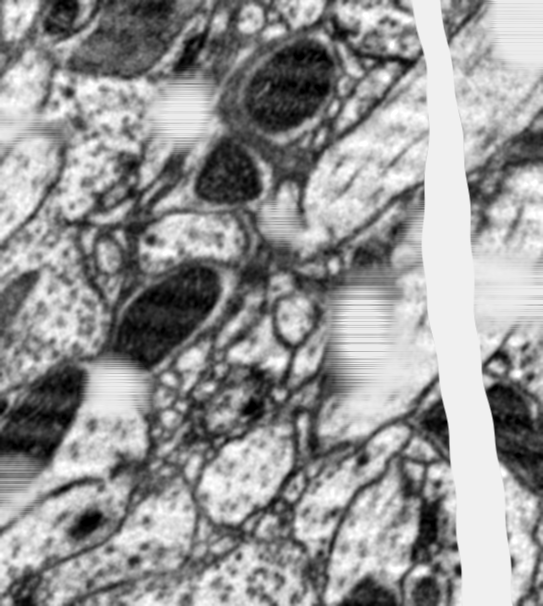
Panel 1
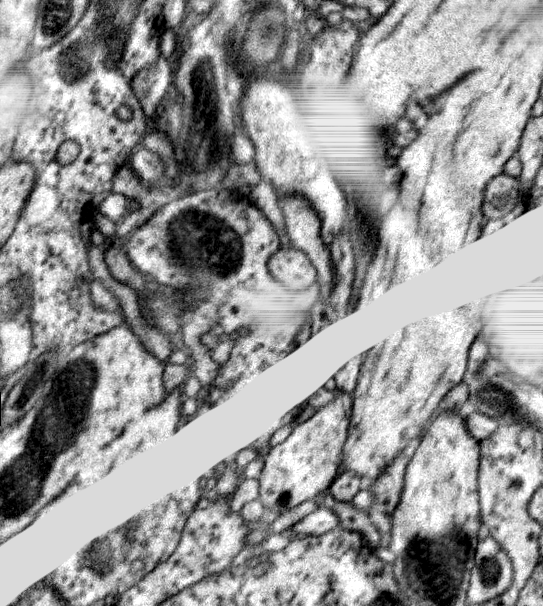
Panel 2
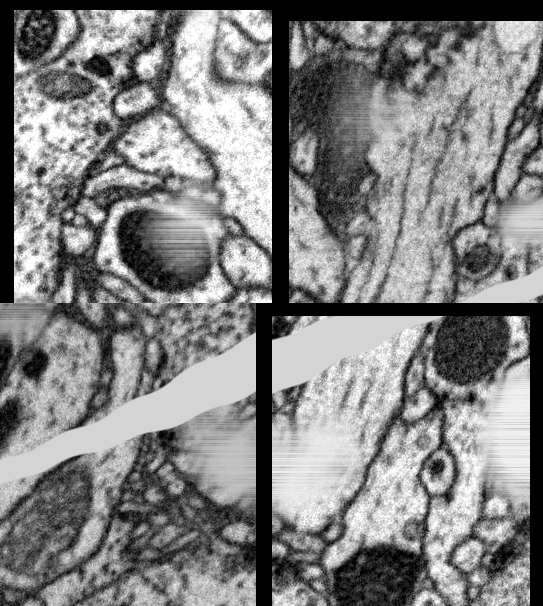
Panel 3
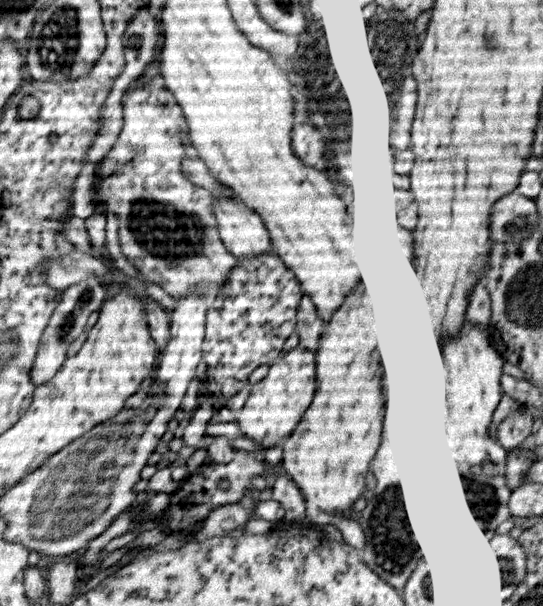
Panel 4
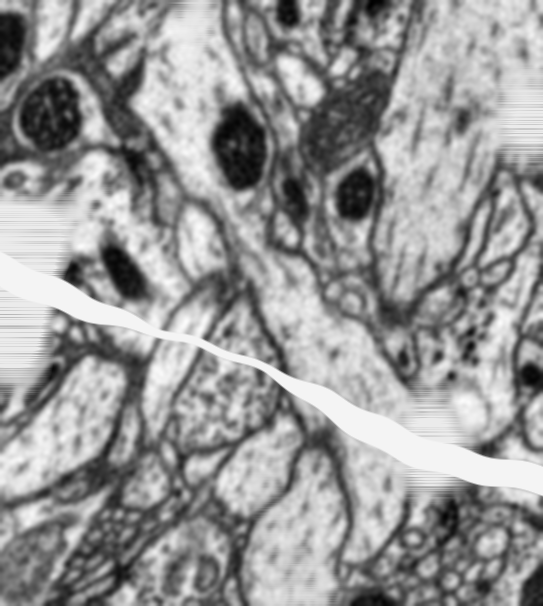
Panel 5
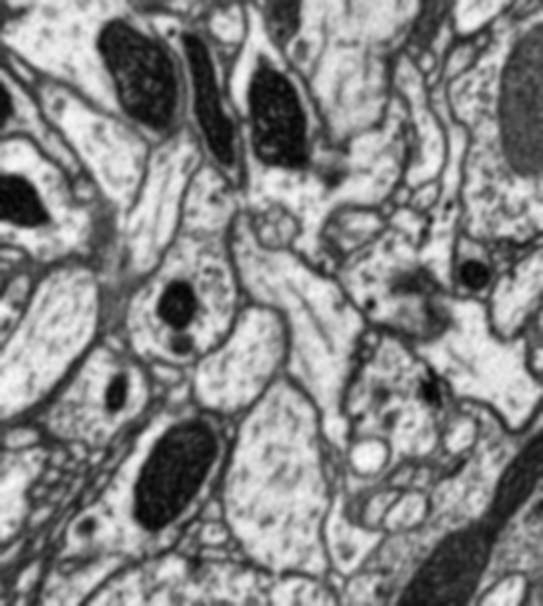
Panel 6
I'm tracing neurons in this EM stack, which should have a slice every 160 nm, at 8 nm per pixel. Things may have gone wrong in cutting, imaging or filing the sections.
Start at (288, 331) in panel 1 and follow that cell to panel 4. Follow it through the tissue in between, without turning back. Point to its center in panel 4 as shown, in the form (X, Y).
(243, 232)

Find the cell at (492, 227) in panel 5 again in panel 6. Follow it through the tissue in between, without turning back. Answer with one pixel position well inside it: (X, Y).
(428, 153)

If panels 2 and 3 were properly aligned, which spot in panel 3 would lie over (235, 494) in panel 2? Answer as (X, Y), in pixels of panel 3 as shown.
(166, 496)

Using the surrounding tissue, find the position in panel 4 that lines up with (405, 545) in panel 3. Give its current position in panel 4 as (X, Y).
(481, 481)

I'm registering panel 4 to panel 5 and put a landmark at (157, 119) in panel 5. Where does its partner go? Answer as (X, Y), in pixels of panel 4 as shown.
(160, 65)

